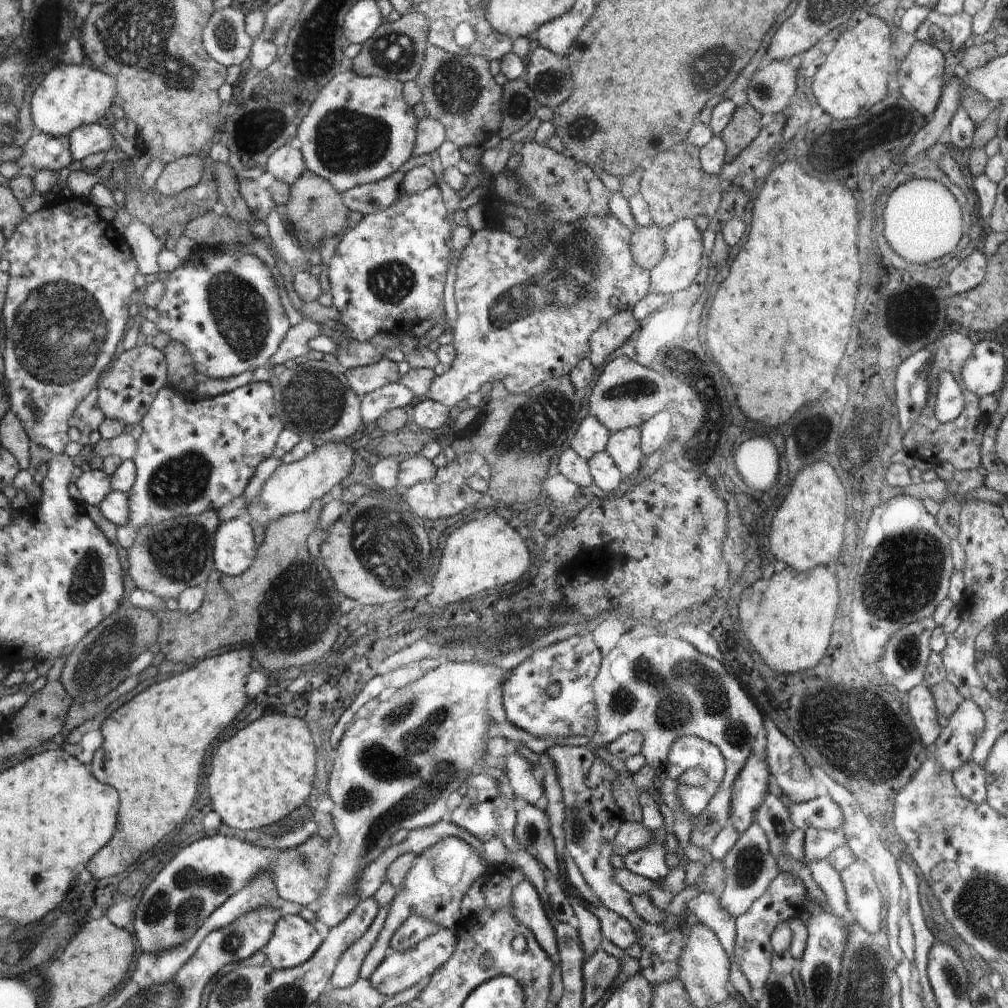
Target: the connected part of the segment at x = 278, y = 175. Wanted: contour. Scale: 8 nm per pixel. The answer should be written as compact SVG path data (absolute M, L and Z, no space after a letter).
M286 143L275 150L269 158L266 171L274 176L275 180L286 183L290 188L304 173L304 161L300 149L292 148Z

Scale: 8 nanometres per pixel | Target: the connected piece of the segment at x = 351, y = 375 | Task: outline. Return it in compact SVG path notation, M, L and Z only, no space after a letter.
M383 356L377 363L367 367L345 369L349 385L359 398L382 388L388 383L398 383L401 377L399 364Z

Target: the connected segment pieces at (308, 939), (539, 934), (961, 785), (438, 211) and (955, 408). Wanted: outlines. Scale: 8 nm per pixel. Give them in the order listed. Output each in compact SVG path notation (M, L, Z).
M298 915L281 917L266 944L268 964L276 970L287 970L302 965L324 944L321 936Z
M527 879L518 882L512 892L514 918L536 936L542 949L557 946L554 928L543 910L538 892Z
M968 761L953 772L953 781L964 798L976 804L986 802L986 777L982 765Z
M434 184L419 193L408 194L400 191L399 197L384 210L363 216L360 222L354 228L348 228L341 234L340 241L335 249L334 255L328 265L330 290L332 293L332 307L339 312L337 321L345 326L342 332L347 339L357 341L369 341L376 333L393 334L394 336L403 336L410 333L410 330L422 320L431 320L434 326L443 324L444 332L452 332L452 323L444 322L444 283L446 278L446 271L448 270L448 253L450 252L450 222L448 221L448 211L444 204L441 190L438 185Z
M941 372L934 377L939 380L936 392L936 406L934 412L941 423L952 422L964 410L965 398L961 386L948 372Z

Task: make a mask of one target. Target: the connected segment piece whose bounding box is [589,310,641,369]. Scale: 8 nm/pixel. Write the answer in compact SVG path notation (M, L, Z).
M632 310L617 312L603 322L589 338L589 359L593 367L601 368L614 350L620 348L626 340L635 337L640 326L641 323L633 315Z

